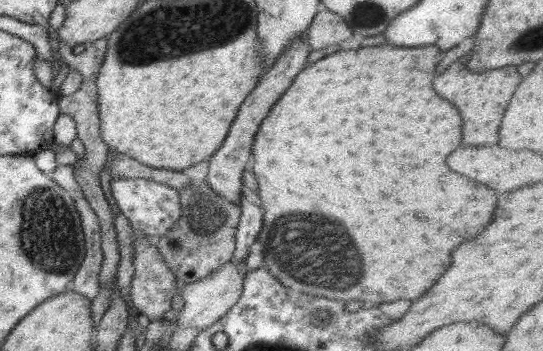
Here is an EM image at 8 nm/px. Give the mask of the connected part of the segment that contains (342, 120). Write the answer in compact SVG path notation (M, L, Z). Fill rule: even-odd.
M389 45L331 53L317 60L316 63L307 64L300 71L301 76L297 75L293 79L291 86L279 97L269 114L263 119L263 123L255 133L252 146L252 154L255 158L255 180L259 186L261 208L265 210L265 218L263 218L262 229L257 240L264 248L264 266L279 282L283 283L283 286L311 296L342 300L343 302L361 300L372 306L381 305L383 302L393 302L399 298L415 300L423 292L427 292L429 286L433 286L439 280L439 276L449 268L451 250L455 250L455 246L463 244L461 240L475 238L475 234L479 234L491 222L493 210L497 204L495 192L479 182L471 182L469 178L455 174L445 164L447 154L453 152L455 148L459 148L459 144L461 144L461 126L463 126L461 122L463 120L461 120L459 112L447 100L443 100L439 94L435 94L435 90L431 86L435 68L437 68L437 56L441 54L441 51L442 49L433 45L417 48ZM375 162L393 166L393 168L401 166L401 168L409 170L409 174L413 174L411 178L417 178L417 180L367 180L367 178L359 178L363 174L355 174L355 172L371 170L375 166ZM455 230L459 230L459 238L453 236Z

